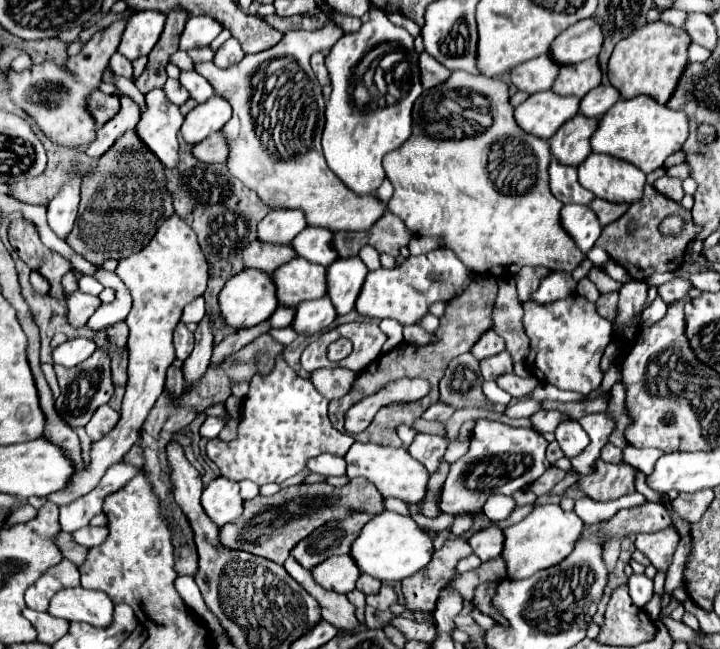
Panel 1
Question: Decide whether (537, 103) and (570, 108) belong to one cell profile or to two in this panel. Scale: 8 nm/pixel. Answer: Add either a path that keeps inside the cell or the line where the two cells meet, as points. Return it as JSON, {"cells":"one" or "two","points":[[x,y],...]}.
{"cells":"one","points":[[554,102]]}

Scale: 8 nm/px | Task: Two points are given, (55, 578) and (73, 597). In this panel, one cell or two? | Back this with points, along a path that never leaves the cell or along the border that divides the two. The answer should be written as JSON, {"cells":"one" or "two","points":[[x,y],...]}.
{"cells":"two","points":[[48,611],[51,599],[60,590],[65,590],[66,588],[77,588],[79,585],[81,585]]}

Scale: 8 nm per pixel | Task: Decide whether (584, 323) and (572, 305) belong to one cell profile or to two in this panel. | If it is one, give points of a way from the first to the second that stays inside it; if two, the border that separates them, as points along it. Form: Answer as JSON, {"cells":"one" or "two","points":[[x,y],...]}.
{"cells":"one","points":[[574,316]]}

